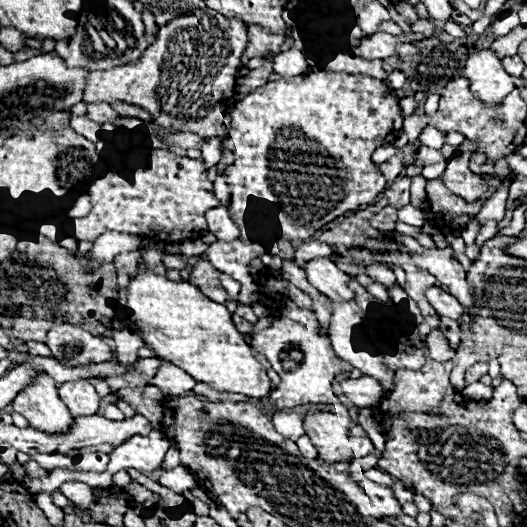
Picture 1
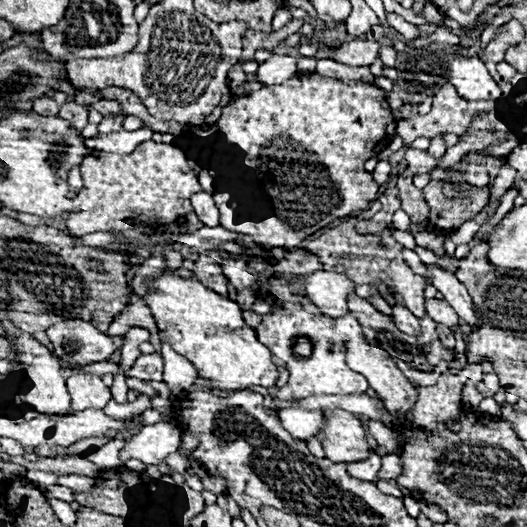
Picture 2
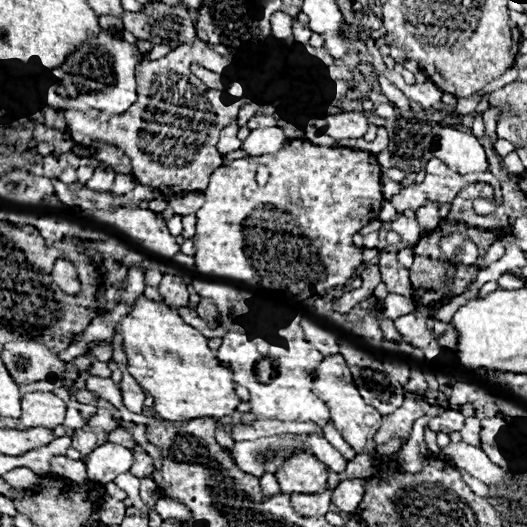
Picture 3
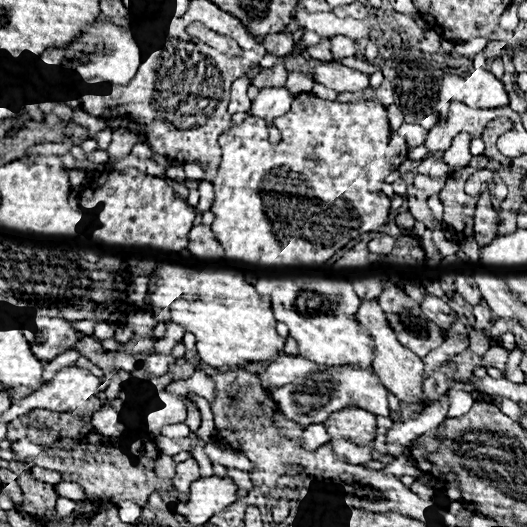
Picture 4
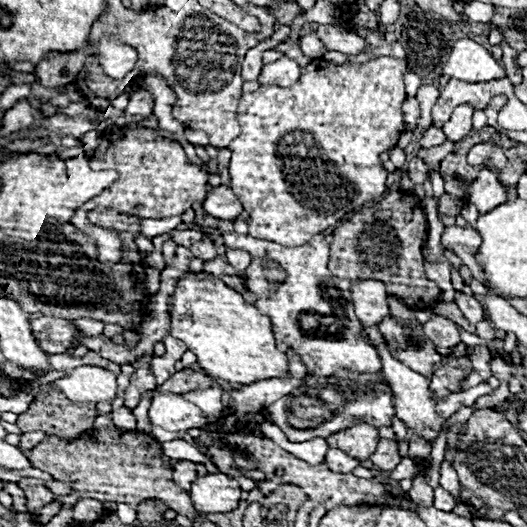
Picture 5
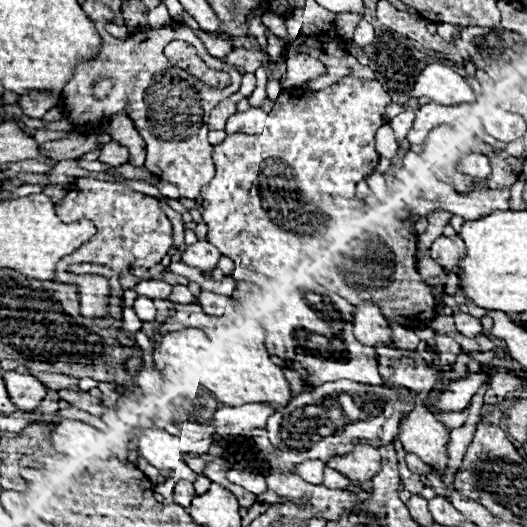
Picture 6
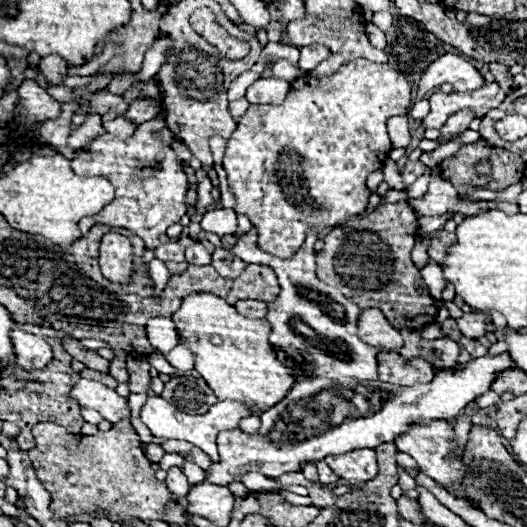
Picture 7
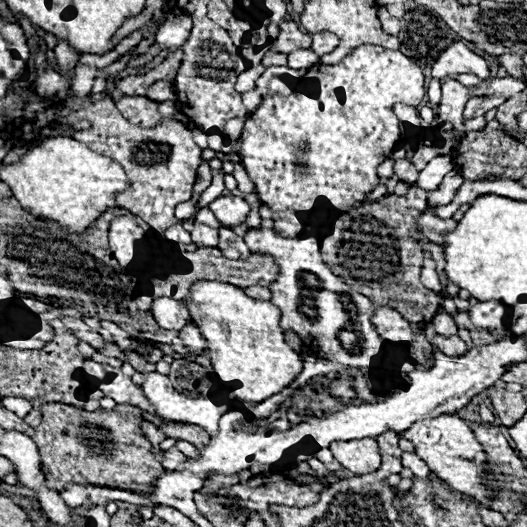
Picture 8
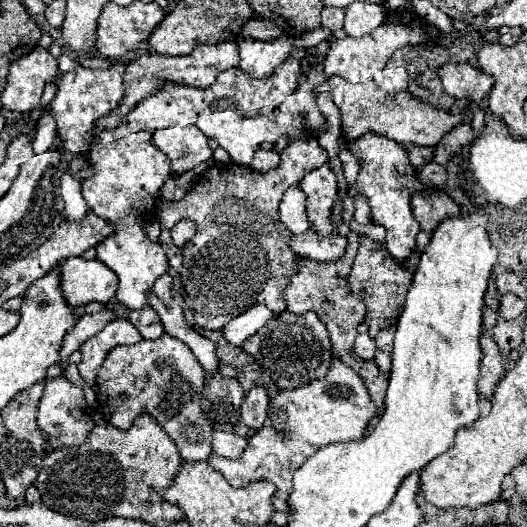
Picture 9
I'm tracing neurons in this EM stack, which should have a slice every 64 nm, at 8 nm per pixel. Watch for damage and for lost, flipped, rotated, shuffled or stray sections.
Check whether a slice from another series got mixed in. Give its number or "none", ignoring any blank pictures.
9

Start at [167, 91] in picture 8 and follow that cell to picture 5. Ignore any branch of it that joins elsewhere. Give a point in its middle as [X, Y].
[141, 103]

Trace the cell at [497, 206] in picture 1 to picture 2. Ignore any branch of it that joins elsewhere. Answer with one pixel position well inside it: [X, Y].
[506, 179]

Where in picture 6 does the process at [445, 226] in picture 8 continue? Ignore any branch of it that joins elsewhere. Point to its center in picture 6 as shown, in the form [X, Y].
[447, 251]

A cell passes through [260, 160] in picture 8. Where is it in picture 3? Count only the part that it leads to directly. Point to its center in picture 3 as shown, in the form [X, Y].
[321, 193]

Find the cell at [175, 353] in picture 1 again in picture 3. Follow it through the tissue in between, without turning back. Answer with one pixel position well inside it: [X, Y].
[170, 361]

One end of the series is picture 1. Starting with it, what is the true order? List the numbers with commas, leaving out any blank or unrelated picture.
1, 2, 3, 4, 5, 6, 7, 8

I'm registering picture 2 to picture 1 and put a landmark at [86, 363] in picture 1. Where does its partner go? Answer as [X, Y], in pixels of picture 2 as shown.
[93, 356]

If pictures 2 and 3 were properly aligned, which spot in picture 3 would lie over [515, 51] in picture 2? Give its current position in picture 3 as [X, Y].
[512, 130]

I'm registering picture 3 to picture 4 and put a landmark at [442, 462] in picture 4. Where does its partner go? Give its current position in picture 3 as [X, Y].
[393, 521]

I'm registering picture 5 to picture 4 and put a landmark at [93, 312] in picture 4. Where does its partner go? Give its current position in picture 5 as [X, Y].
[106, 311]

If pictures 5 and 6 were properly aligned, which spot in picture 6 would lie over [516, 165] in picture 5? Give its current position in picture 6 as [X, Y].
[506, 177]

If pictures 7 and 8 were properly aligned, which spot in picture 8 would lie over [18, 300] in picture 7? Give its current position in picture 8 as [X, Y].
[25, 278]

